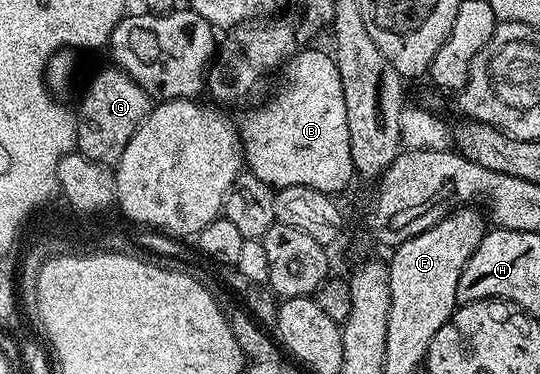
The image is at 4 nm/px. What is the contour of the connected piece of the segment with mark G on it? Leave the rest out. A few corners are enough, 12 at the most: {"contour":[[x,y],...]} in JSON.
{"contour":[[102,68],[76,107],[76,148],[117,165],[152,98]]}

